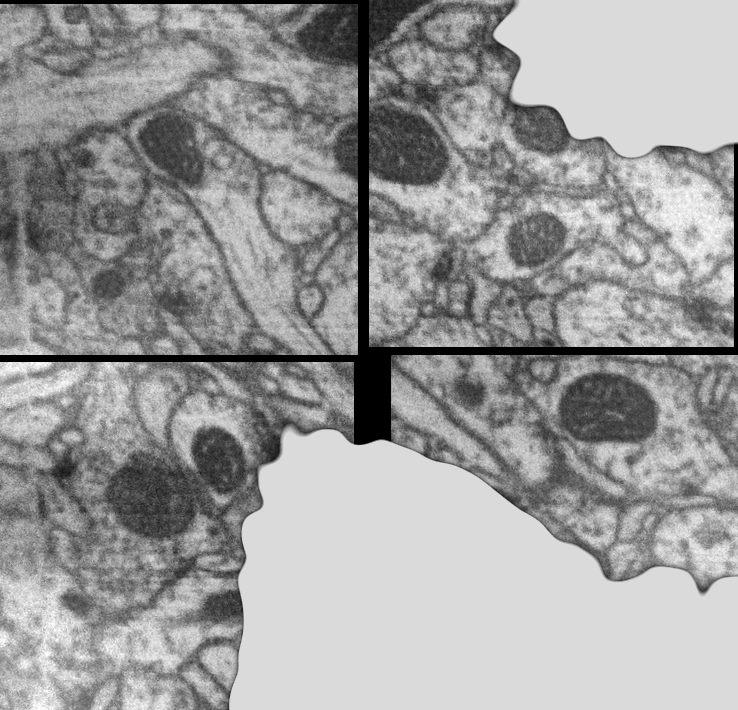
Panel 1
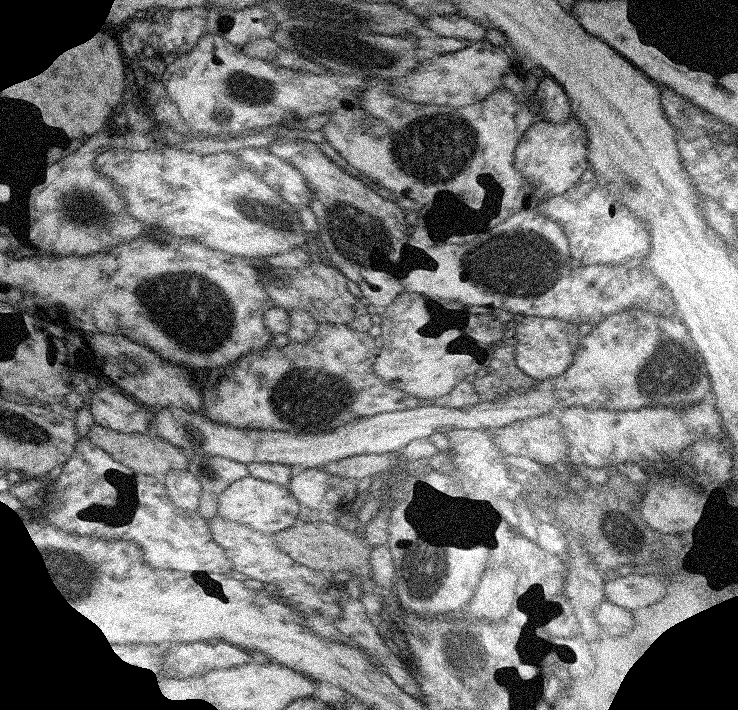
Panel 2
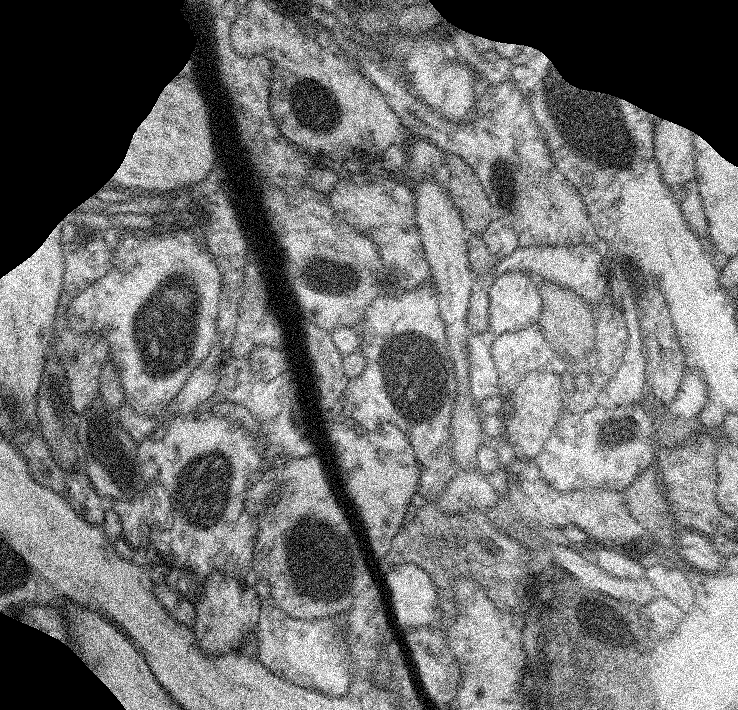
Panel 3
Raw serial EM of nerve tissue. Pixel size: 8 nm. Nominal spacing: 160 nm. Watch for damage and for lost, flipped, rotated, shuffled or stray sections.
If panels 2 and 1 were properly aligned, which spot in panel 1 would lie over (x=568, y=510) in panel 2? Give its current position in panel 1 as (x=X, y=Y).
(x=162, y=319)

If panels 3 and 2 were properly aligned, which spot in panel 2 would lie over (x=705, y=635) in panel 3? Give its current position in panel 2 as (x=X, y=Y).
(x=636, y=620)

